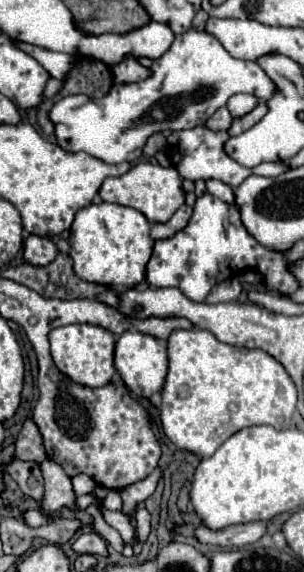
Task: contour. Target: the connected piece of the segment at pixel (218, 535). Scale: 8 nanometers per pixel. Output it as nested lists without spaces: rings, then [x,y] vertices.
[[[249,522],[249,524],[239,524],[239,526],[229,526],[223,530],[209,530],[205,526],[181,526],[175,532],[185,534],[185,536],[195,536],[199,542],[205,544],[217,544],[217,546],[247,546],[257,540],[267,532],[269,522]]]

